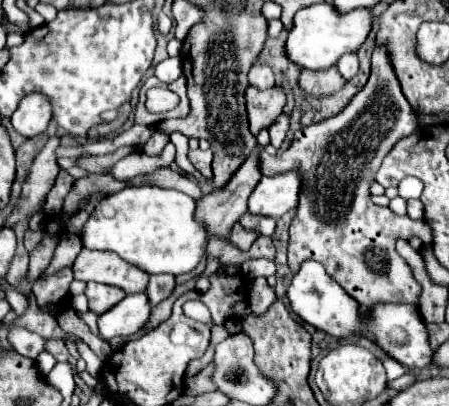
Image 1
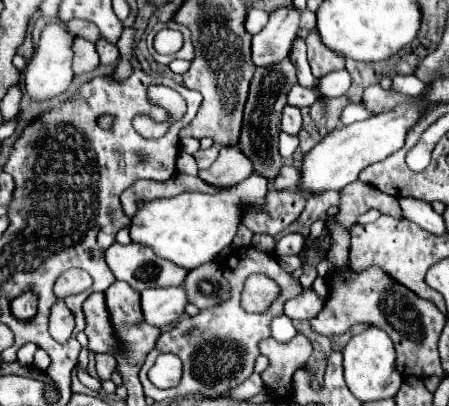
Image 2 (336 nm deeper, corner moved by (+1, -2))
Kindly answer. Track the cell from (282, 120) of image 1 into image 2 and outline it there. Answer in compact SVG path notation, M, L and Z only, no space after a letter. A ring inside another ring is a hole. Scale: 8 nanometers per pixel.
M286 106L282 114L282 132L286 134L298 134L302 128L302 116L296 106Z

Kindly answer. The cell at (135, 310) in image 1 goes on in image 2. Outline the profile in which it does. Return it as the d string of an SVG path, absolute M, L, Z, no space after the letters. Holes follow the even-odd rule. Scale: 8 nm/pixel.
M182 286L148 288L140 296L142 296L144 322L156 328L168 328L172 322L176 322L184 314L184 306L188 304L188 298Z

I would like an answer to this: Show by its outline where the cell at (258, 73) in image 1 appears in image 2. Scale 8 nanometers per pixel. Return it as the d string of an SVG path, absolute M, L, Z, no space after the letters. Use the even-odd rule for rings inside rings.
M294 4L270 14L268 24L252 40L252 60L256 66L272 66L288 58L290 44L298 32L300 12Z

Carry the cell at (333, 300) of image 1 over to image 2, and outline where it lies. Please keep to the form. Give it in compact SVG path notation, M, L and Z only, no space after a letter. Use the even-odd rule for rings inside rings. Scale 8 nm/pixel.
M286 234L278 240L276 246L276 254L278 256L290 256L290 254L300 254L304 246L304 238L300 234Z

